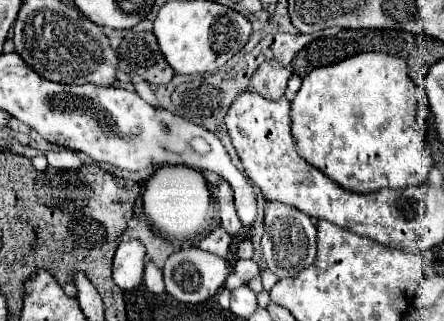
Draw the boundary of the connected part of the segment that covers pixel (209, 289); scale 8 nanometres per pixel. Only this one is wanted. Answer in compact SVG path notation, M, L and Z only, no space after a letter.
M186 247L180 251L174 251L164 265L164 283L166 283L166 291L182 301L182 303L200 303L206 301L208 297L212 297L228 279L228 275L234 271L234 267L226 261L220 259L218 255L212 255L208 251L202 251L198 247Z

